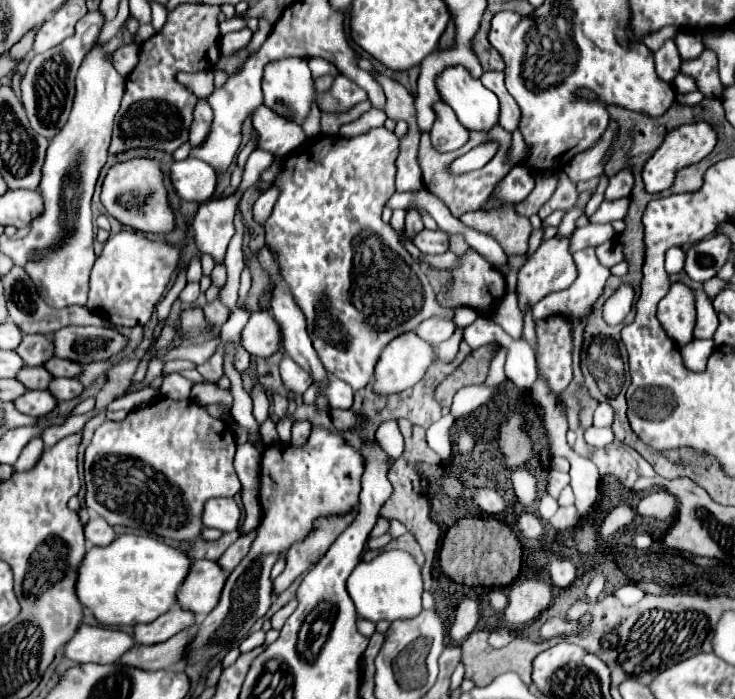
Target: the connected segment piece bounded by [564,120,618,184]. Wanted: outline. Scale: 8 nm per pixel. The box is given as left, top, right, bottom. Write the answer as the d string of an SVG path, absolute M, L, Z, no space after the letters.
M610 120L598 143L593 148L574 156L568 165L564 167L565 173L572 182L577 184L580 181L599 177L603 173L602 158L608 150L617 129L617 122Z

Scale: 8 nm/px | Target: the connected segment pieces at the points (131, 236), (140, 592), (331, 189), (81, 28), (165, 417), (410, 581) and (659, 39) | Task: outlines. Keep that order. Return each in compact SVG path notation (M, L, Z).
M118 232L106 240L100 256L94 262L86 308L118 326L144 326L178 264L180 248L152 242L140 232Z
M124 534L108 546L92 546L86 552L80 564L76 594L104 626L146 624L178 604L176 594L190 566L192 560L184 552L160 540Z
M384 126L372 128L366 134L354 136L354 138L342 138L342 136L324 136L318 134L314 138L308 138L306 144L302 144L298 150L294 150L288 160L284 160L284 168L282 174L276 180L276 186L280 188L280 198L274 204L274 210L270 214L270 218L266 220L266 244L270 248L274 248L280 254L280 274L284 276L284 282L290 286L290 292L296 300L296 304L302 308L302 312L306 314L306 322L308 322L308 334L312 338L314 350L318 352L324 368L334 376L340 378L344 382L348 382L352 386L352 390L362 390L374 376L374 366L378 362L380 352L384 350L384 346L394 340L394 336L400 336L408 330L414 330L422 320L432 318L432 316L440 316L446 320L454 320L456 308L462 306L454 306L454 308L444 308L440 306L440 302L436 300L436 294L432 292L432 284L426 276L426 272L422 270L422 266L406 252L406 248L400 244L398 234L390 228L390 224L382 222L382 208L386 204L386 200L396 192L396 158L398 158L398 138L394 132L386 130Z
M98 10L88 12L82 20L78 20L74 36L70 36L68 40L64 40L56 48L50 48L44 54L36 54L28 64L28 70L22 78L22 104L26 108L32 128L48 140L54 138L68 120L68 112L72 110L72 100L76 94L76 72L84 56L94 48L102 24L104 18Z
M158 398L152 406L130 412L122 422L106 420L86 448L84 476L86 476L86 508L102 516L110 526L122 524L140 528L160 538L192 542L200 538L204 528L202 508L210 498L236 496L242 484L234 470L236 440L224 432L224 422L208 416L208 412L194 400Z
M402 550L382 552L372 562L362 560L348 576L346 590L356 606L358 616L370 622L410 620L410 616L422 612L420 566L414 562L414 558L408 552Z
M662 28L660 32L652 32L652 36L648 36L648 40L644 40L646 46L652 48L652 52L656 52L668 38L674 38L676 36L676 28Z

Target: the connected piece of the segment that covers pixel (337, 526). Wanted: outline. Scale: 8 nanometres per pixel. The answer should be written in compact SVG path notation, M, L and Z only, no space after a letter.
M352 508L352 512L348 512L346 516L324 516L314 520L310 534L304 540L292 544L292 548L286 552L286 568L278 576L278 580L274 580L274 590L278 594L284 592L302 572L314 566L356 516L358 508Z

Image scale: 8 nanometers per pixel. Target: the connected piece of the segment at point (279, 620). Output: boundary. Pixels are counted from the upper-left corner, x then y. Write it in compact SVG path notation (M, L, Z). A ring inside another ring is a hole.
M290 600L286 606L282 606L272 618L270 618L270 622L272 622L272 628L274 630L280 630L282 626L284 626L284 622L286 622L286 618L294 612L294 608L296 608L296 600Z

